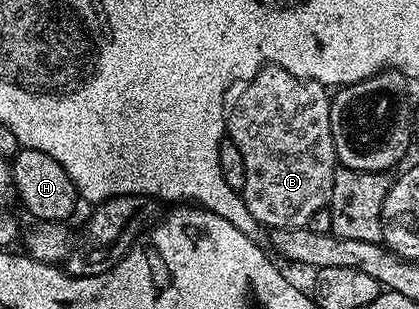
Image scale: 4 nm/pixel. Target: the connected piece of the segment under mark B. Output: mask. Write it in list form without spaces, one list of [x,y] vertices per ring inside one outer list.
[[[279,64],[265,66],[259,74],[243,85],[236,105],[226,112],[227,139],[238,146],[246,162],[246,182],[242,195],[250,214],[268,230],[277,228],[303,228],[317,210],[329,207],[338,167],[336,147],[332,137],[329,89],[316,80],[303,80]]]

